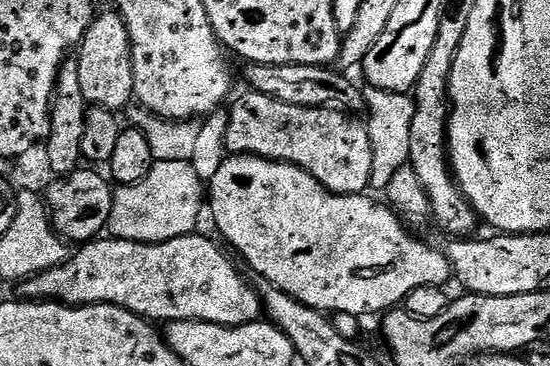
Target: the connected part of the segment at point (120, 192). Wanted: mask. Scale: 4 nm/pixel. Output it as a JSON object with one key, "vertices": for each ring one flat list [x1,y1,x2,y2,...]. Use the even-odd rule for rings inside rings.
{"vertices":[[160,160,139,183,122,185,114,192,114,204,110,214,108,231,115,239,127,239,137,243,163,243,176,237,195,234,199,230,198,214,204,211,204,182,188,160]]}

